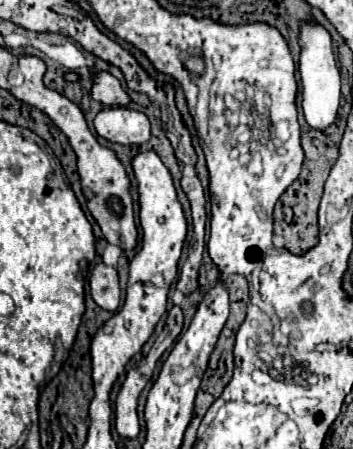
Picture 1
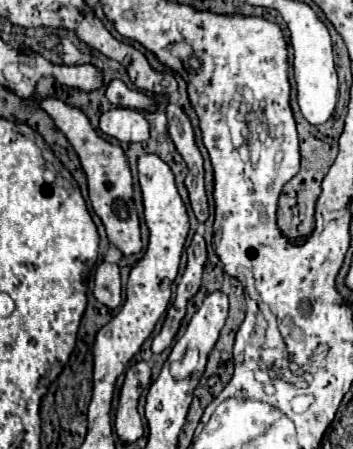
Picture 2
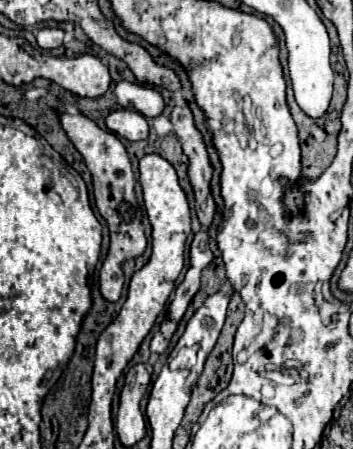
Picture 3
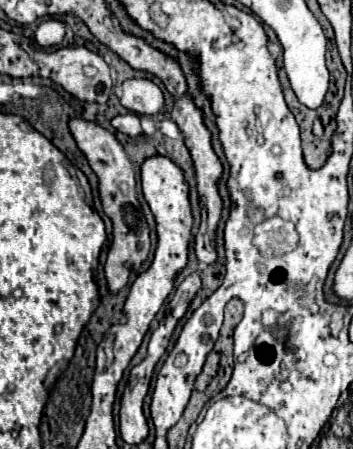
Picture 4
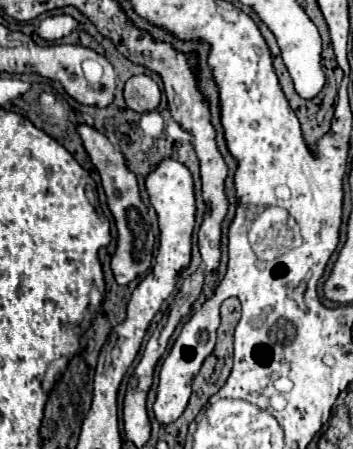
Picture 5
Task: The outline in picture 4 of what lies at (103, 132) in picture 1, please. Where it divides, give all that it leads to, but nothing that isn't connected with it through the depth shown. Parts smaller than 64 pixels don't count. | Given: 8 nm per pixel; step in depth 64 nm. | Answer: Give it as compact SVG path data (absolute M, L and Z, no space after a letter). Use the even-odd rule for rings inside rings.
M118 114L112 118L110 122L118 132L130 136L130 138L138 138L144 136L144 130L140 126L140 116L138 114Z

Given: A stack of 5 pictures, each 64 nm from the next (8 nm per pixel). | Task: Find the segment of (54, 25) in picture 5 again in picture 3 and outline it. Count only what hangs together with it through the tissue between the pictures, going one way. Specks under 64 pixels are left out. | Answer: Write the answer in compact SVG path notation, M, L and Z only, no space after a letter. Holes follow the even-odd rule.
M44 28L44 30L40 30L36 34L36 40L38 40L40 48L46 48L46 46L54 46L54 38L60 38L60 36L64 36L62 30L58 30L58 28Z

